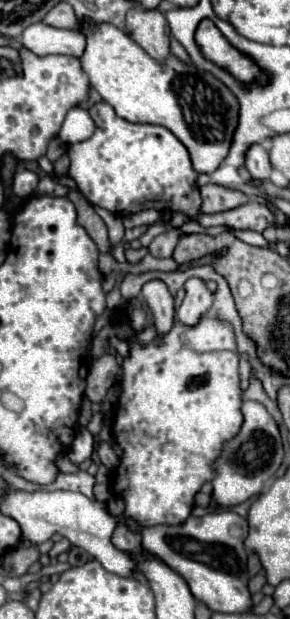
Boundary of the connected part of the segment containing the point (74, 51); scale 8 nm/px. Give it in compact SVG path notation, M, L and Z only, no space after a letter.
M34 23L22 33L22 45L38 57L44 55L72 55L80 57L84 53L84 35L76 29L56 29L46 23Z

